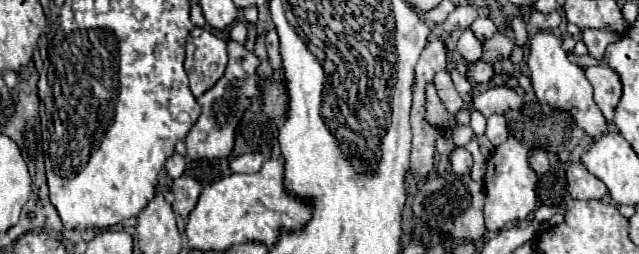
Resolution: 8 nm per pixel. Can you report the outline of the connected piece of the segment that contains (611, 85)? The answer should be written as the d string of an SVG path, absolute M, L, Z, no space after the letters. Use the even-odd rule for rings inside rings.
M607 63L587 67L585 75L587 75L587 81L593 85L593 101L597 103L597 107L601 109L607 125L611 127L615 107L619 105L621 95L623 95L621 79L615 73L615 69L611 69Z

